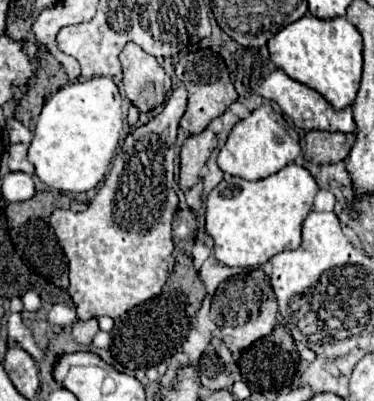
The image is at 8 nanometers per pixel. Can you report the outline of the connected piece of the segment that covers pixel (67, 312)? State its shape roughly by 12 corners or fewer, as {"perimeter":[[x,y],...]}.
{"perimeter":[[55,304],[48,321],[61,327],[77,321],[75,309]]}

